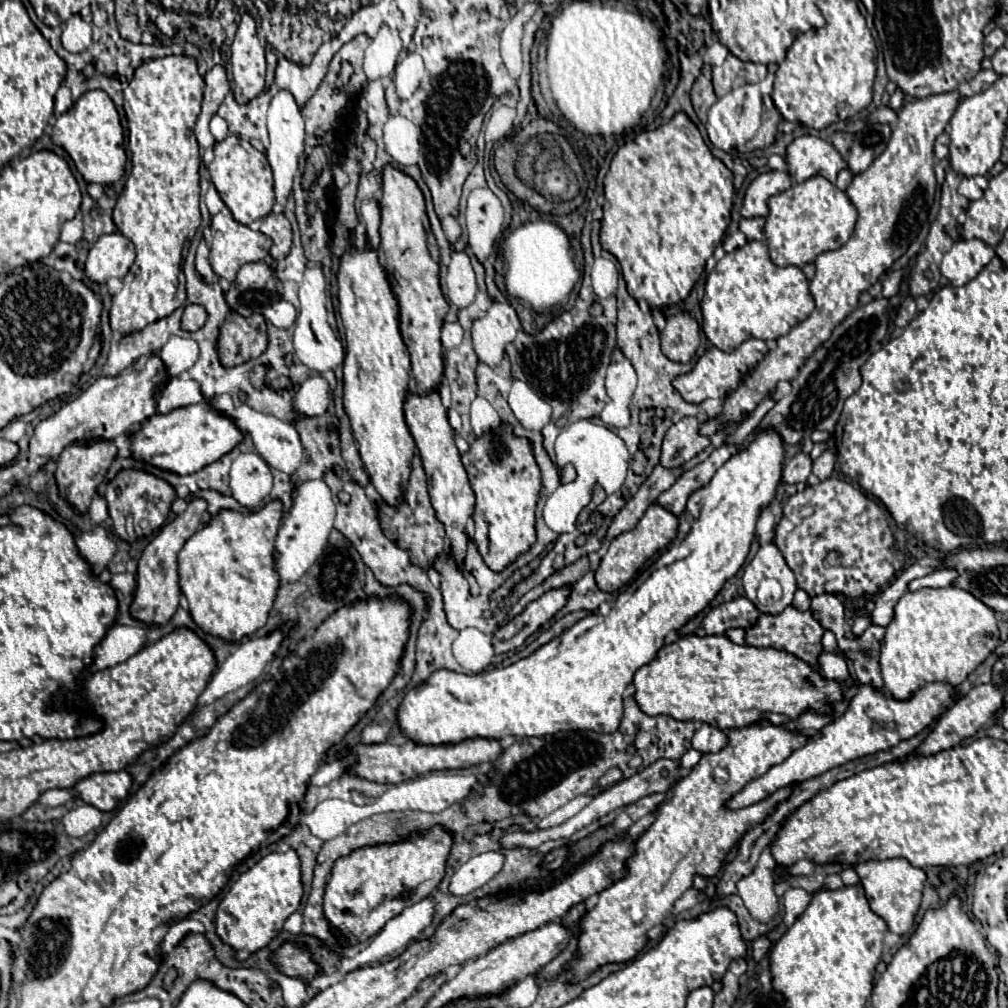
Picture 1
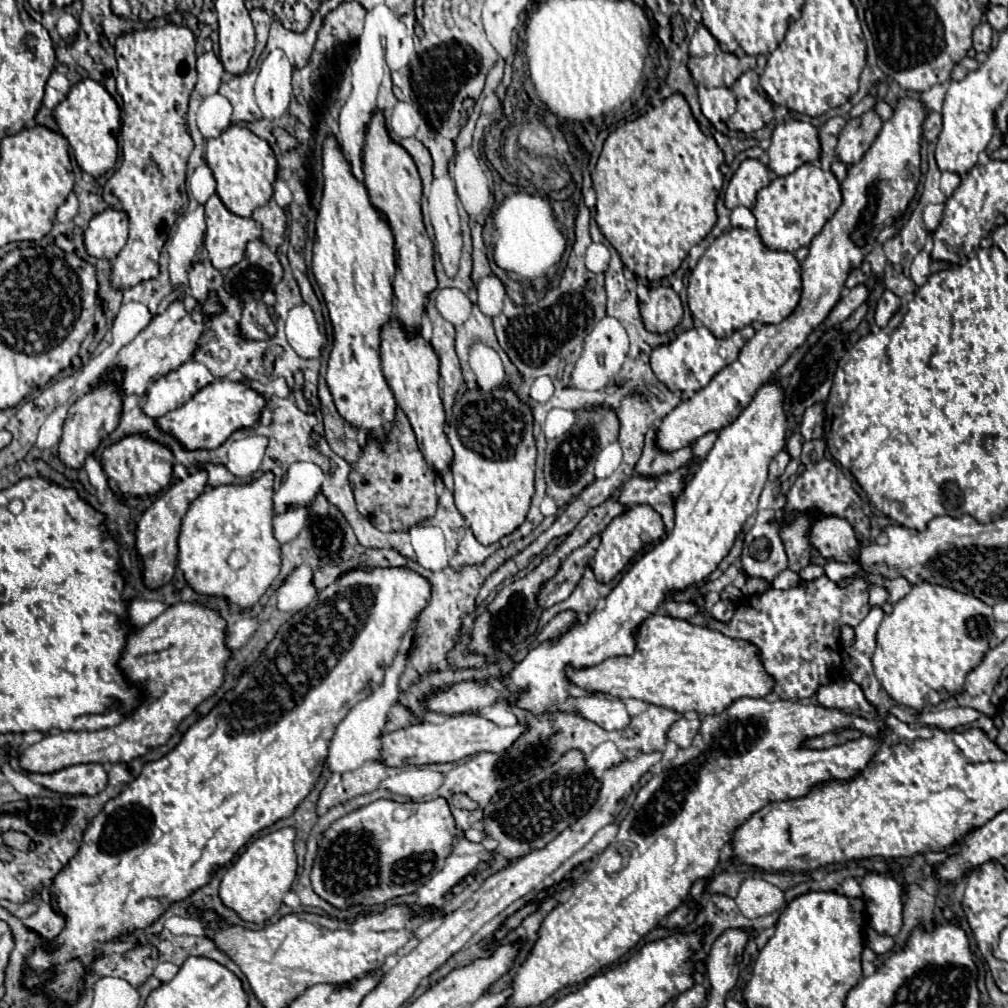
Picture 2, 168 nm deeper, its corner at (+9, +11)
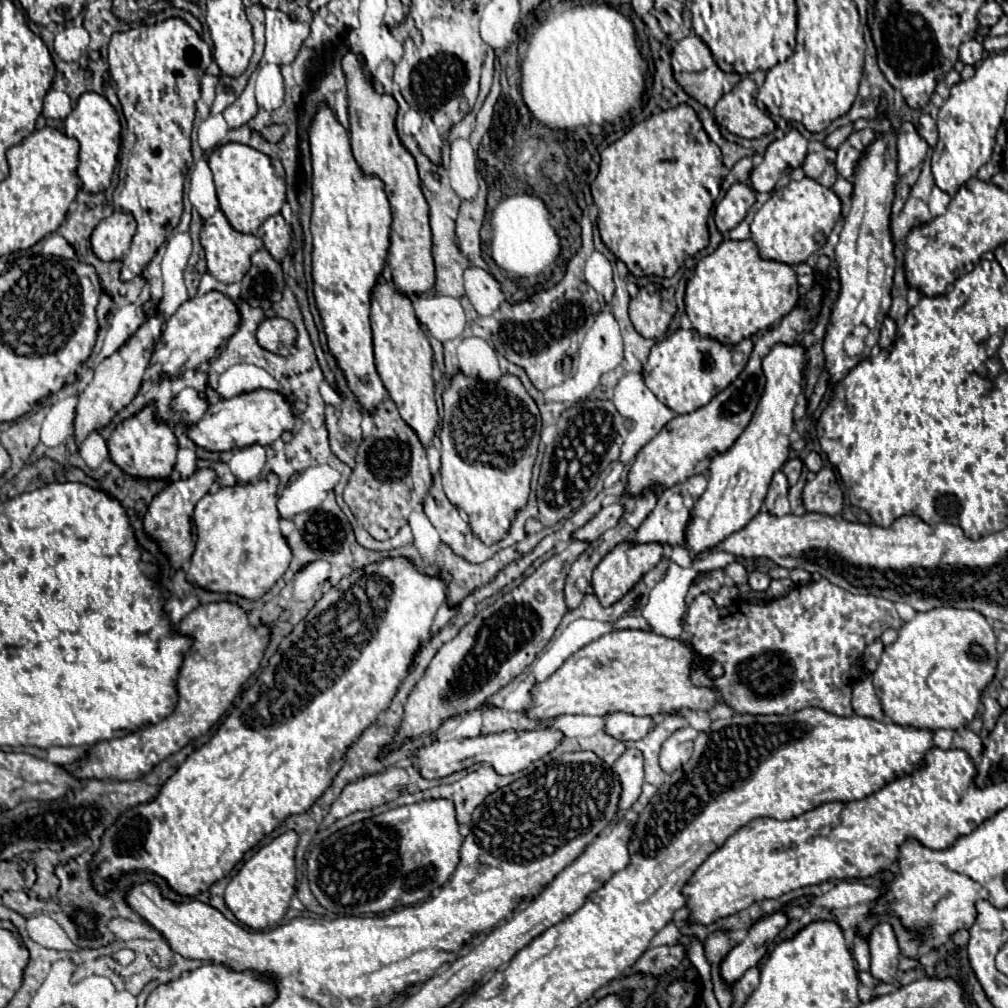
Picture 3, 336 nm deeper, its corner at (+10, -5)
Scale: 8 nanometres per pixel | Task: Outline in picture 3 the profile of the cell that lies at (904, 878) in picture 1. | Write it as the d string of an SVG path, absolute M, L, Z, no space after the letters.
M878 924L870 936L870 974L880 982L892 982L898 974L898 942L890 924Z

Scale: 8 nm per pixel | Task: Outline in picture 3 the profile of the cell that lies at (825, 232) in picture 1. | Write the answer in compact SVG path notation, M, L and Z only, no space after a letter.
M804 176L802 180L790 180L784 190L772 194L768 202L758 208L750 224L750 232L762 258L794 266L802 264L810 254L814 254L822 246L814 240L814 234L822 232L824 236L830 236L840 214L840 198L830 188L824 188L816 180Z

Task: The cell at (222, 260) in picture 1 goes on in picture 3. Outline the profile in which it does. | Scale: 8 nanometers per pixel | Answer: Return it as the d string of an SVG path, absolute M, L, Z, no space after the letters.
M216 210L214 216L204 220L202 232L200 232L200 242L206 252L206 262L208 262L208 272L222 284L234 284L244 278L244 274L250 268L250 256L262 248L262 240L254 234L242 234L236 232L230 222L226 220L222 210Z

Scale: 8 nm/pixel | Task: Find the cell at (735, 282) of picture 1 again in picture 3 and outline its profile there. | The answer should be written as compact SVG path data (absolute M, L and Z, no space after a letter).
M726 238L716 248L716 252L702 256L696 262L694 276L690 278L690 282L686 286L684 302L686 302L686 314L696 332L700 332L702 336L720 340L722 344L734 346L740 340L754 336L758 330L770 328L776 320L780 320L780 316L788 314L798 304L798 280L796 280L796 272L790 264L760 258L756 244L752 240L738 242L738 240Z

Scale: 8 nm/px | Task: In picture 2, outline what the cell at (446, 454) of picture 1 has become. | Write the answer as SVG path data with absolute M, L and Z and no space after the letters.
M389 322L381 332L381 364L383 374L393 390L397 406L409 418L413 432L417 436L419 450L431 472L437 478L443 478L453 464L453 450L445 436L445 410L439 398L439 360L433 352L431 344L427 344L421 336L405 338L401 326L397 322Z

